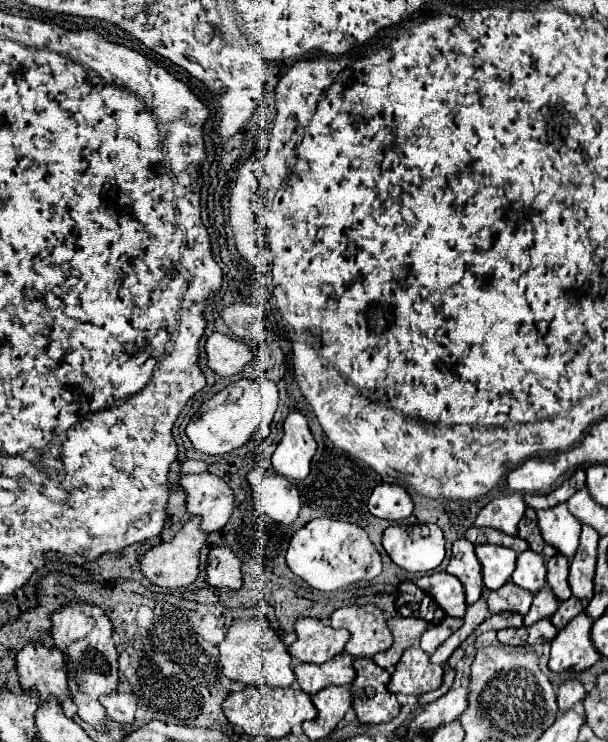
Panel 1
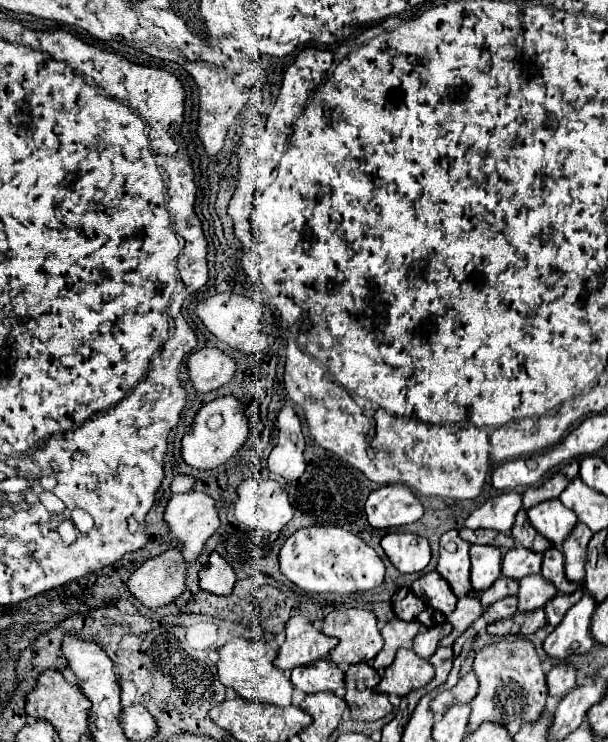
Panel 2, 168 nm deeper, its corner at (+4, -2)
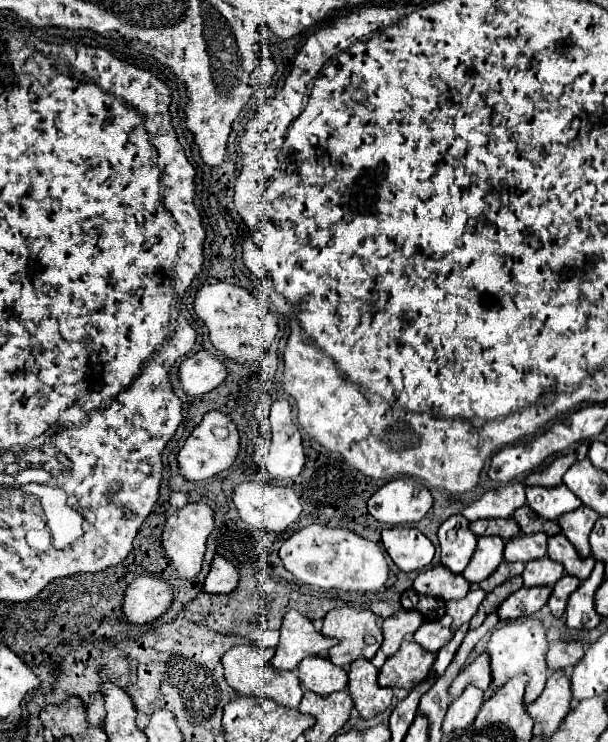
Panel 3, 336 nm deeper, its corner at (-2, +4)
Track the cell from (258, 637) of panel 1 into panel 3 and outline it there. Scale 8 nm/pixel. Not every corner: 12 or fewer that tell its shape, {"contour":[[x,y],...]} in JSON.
{"contour":[[232,646],[222,656],[226,682],[242,696],[298,708],[294,672],[276,670],[274,648]]}

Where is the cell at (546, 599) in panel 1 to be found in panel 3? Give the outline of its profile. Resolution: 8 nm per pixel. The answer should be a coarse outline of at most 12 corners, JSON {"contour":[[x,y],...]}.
{"contour":[[548,556],[528,562],[526,588],[554,586],[564,568]]}

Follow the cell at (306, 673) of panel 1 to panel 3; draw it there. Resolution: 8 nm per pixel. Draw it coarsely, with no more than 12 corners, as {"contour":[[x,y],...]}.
{"contour":[[306,656],[298,678],[328,696],[348,686],[346,670],[324,656]]}

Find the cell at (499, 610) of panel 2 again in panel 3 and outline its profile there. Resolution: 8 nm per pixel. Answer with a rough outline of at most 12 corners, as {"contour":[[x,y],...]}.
{"contour":[[512,578],[484,598],[474,616],[478,628],[488,614],[498,610],[510,594],[522,588],[522,578]]}

